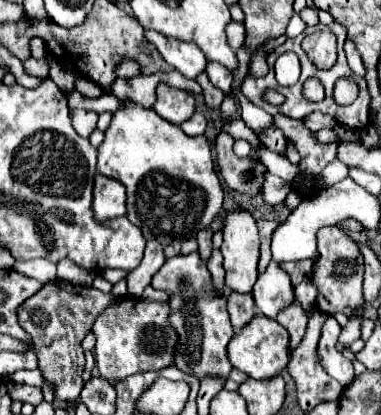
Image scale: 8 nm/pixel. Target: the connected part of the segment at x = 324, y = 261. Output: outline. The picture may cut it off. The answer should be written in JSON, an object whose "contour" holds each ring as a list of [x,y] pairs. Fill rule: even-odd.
{"contour":[[[326,226],[317,232],[317,245],[321,258],[311,274],[311,280],[319,290],[315,308],[325,314],[351,314],[359,300],[363,300],[363,254],[359,252],[359,244],[338,226]]]}

